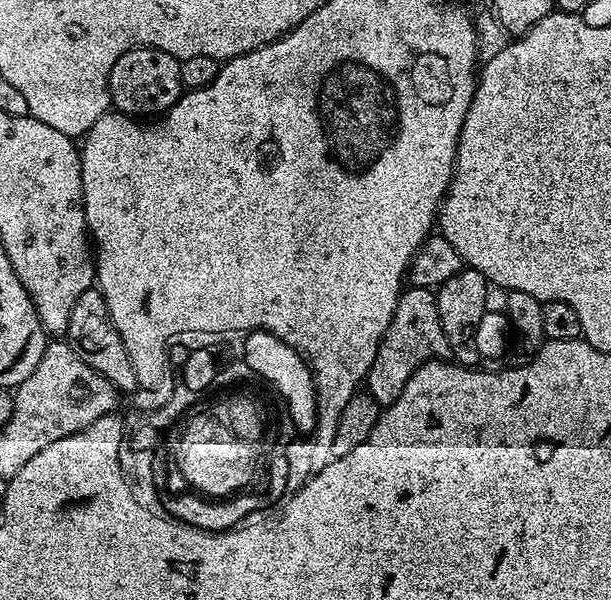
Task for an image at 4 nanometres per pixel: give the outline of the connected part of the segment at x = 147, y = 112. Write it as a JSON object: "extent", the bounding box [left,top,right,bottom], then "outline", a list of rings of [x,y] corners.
{"extent":[108,48,182,118],"outline":[[[135,48],[122,54],[122,58],[114,62],[108,79],[111,107],[133,118],[152,118],[167,112],[180,101],[182,95],[180,63],[157,48]]]}

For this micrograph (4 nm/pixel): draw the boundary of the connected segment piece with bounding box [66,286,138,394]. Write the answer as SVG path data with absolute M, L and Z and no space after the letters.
M93 286L86 289L82 298L74 302L74 310L70 310L66 343L75 350L78 358L82 358L82 362L86 362L86 366L90 366L102 378L109 380L116 387L117 392L127 394L127 392L137 391L134 366L128 360L126 346L110 318L106 298L100 293L99 287Z

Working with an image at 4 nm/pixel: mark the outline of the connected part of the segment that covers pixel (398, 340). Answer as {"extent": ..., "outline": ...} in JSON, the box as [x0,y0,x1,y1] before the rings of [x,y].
{"extent":[366,287,450,406],"outline":[[[405,287],[398,298],[394,318],[376,351],[374,362],[368,371],[366,391],[382,406],[395,402],[402,394],[406,382],[428,360],[447,357],[450,345],[438,318],[436,293],[431,288]]]}

